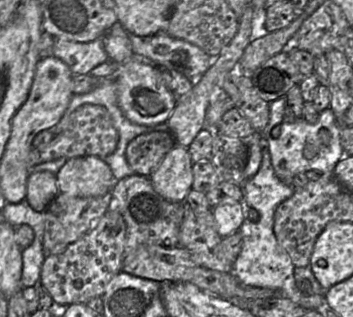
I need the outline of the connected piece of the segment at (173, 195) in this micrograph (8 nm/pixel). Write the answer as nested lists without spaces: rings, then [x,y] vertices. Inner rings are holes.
[[[174,146],[149,177],[155,192],[169,202],[183,203],[192,190],[192,165],[188,149]]]

